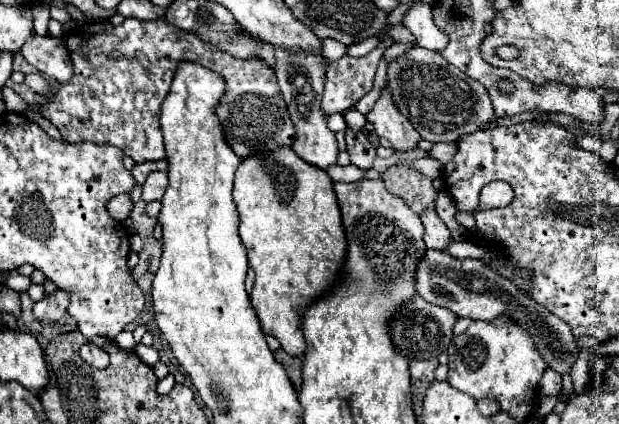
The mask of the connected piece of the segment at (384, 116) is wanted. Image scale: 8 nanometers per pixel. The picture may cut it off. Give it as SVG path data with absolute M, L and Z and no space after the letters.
M382 88L380 98L376 100L374 108L366 114L366 118L374 124L376 134L380 138L390 140L394 150L412 150L420 140L412 122L398 112L396 102L392 102L392 96L388 94L388 88Z

